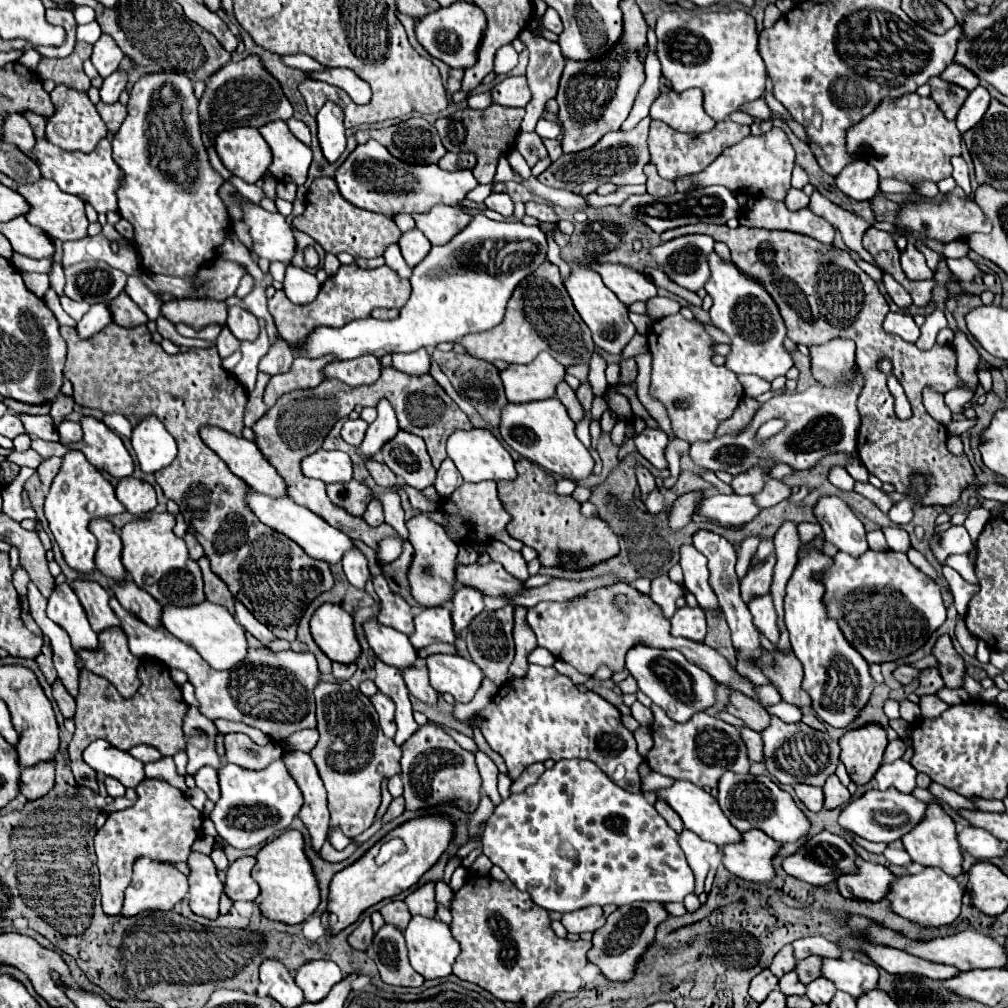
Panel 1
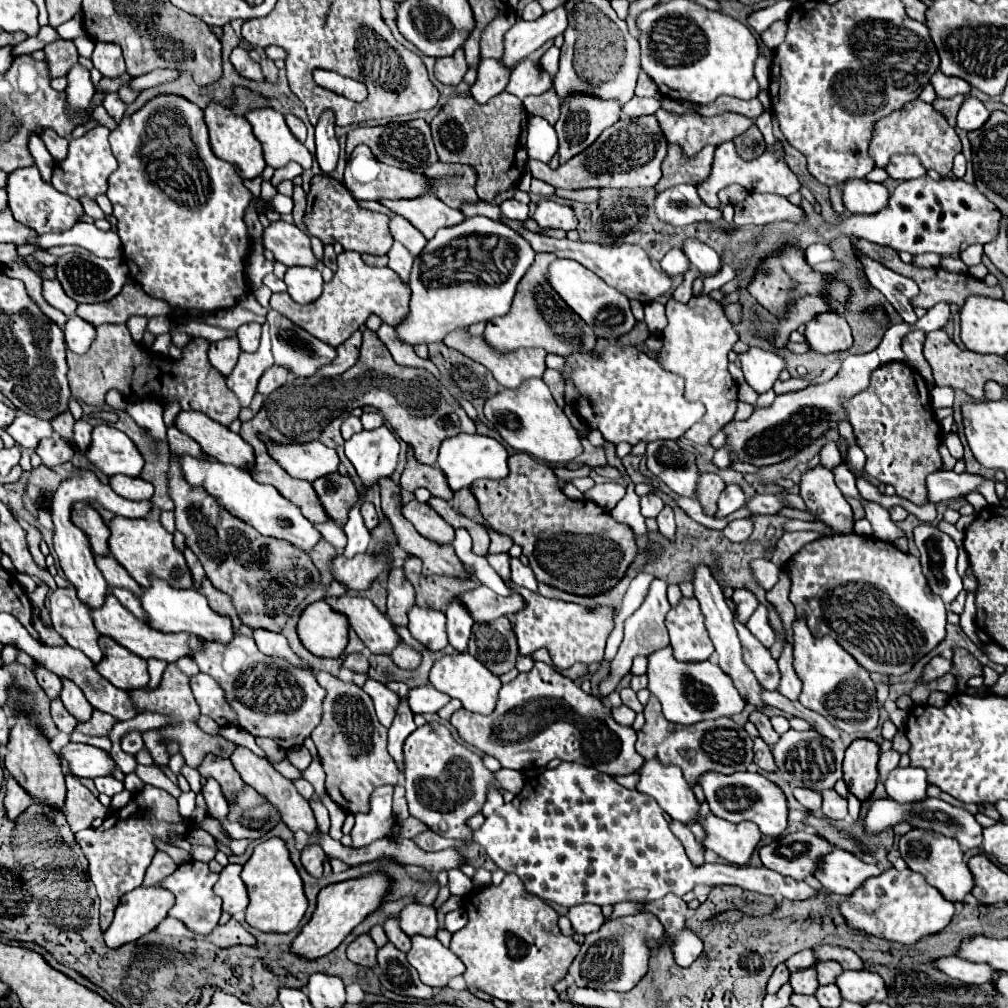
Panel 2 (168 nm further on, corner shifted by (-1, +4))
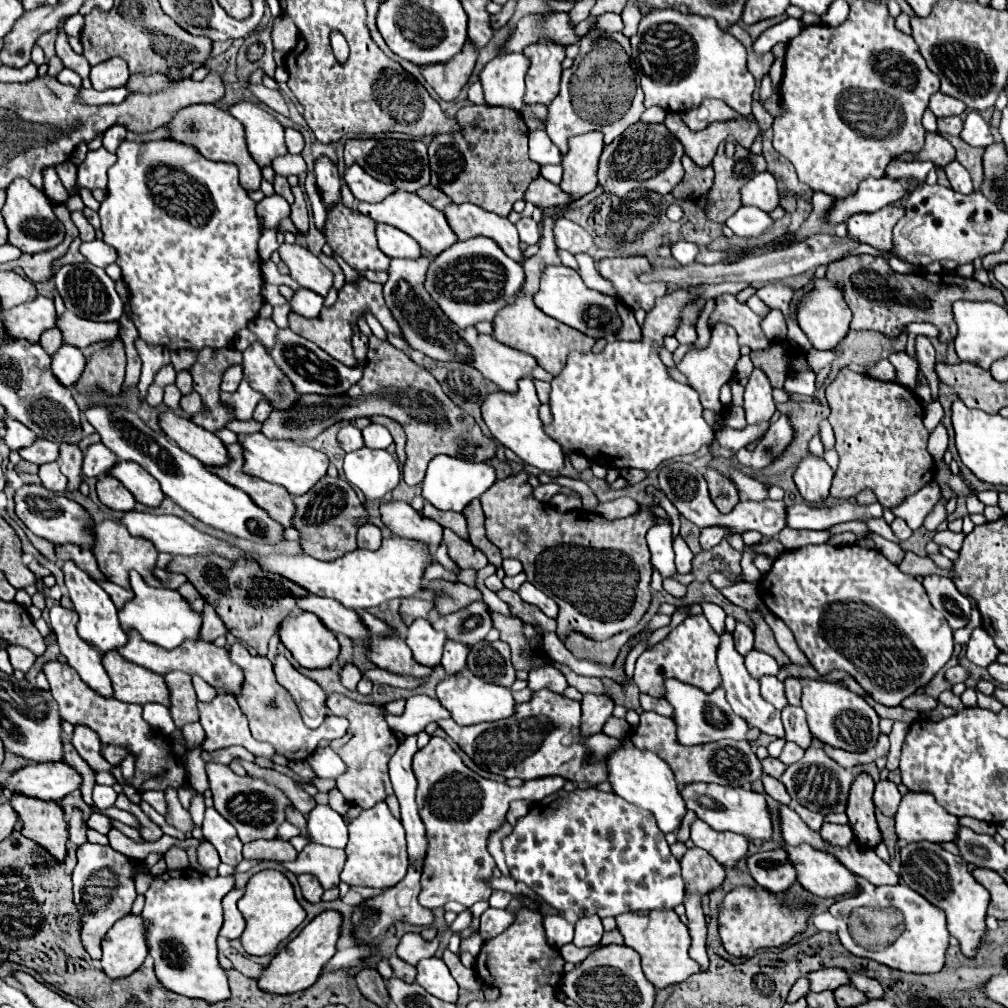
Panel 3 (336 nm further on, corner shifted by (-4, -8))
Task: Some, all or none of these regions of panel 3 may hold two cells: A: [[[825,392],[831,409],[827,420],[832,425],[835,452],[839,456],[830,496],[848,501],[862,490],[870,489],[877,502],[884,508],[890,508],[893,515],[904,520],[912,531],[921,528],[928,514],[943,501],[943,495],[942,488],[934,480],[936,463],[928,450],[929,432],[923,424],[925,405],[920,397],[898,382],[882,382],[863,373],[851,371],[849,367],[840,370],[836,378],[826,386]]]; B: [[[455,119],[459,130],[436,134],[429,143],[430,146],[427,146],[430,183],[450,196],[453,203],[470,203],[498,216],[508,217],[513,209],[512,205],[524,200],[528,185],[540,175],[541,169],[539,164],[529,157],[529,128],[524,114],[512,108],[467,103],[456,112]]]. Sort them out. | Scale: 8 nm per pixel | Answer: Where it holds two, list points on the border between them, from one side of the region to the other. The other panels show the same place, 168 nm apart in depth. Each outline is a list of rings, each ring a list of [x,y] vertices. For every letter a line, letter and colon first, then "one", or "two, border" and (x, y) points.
A: two, border (933, 480), (909, 495), (901, 503), (890, 508)
B: one

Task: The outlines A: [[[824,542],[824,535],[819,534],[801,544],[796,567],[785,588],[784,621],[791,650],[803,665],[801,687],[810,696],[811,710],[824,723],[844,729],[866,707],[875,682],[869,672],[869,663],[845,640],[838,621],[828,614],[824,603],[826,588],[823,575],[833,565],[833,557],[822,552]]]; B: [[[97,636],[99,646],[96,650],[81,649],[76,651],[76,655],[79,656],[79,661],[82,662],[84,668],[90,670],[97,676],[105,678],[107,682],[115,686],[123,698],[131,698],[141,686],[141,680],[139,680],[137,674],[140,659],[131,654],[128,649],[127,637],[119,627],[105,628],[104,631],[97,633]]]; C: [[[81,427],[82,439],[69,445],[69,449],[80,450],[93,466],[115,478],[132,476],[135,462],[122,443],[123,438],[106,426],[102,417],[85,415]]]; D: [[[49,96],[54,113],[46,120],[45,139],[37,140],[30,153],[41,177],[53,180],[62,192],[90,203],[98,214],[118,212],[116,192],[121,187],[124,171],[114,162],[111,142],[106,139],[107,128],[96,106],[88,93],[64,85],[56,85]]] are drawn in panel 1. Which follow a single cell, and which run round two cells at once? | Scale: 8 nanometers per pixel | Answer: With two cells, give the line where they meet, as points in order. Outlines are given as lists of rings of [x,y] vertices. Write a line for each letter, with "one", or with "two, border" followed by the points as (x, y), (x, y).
A: one
B: one
C: one
D: two, border (105, 137), (88, 152), (62, 149), (44, 139)

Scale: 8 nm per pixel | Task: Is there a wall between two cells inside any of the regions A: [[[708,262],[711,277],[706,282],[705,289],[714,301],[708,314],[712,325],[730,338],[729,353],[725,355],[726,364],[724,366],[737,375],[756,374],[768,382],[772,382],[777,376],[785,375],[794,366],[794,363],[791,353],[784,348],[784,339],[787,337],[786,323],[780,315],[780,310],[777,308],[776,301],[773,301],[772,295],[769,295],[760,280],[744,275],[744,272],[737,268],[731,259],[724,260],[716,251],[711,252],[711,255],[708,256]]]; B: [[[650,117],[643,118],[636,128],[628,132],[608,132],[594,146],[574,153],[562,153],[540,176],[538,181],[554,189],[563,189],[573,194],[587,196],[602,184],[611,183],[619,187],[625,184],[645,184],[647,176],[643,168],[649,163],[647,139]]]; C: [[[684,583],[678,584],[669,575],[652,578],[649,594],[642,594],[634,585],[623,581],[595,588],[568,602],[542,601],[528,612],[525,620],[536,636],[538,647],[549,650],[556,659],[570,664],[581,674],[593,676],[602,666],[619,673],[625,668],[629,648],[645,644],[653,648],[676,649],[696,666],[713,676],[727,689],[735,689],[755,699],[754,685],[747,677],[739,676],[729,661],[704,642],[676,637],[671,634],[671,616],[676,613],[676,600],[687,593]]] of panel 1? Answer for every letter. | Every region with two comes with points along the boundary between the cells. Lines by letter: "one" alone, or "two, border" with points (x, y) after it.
A: one
B: one
C: two, border (649, 594), (649, 597), (669, 618)

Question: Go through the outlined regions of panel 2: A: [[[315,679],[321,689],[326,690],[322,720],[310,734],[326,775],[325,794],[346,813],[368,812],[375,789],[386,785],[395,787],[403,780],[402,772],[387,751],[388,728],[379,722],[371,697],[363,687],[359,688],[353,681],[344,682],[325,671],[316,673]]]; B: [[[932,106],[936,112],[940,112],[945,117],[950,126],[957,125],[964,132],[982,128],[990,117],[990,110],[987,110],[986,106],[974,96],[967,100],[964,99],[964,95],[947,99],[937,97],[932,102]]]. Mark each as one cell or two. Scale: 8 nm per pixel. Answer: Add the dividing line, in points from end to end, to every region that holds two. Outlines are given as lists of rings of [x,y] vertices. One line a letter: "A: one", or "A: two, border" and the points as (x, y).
A: one
B: two, border (964, 99), (960, 103), (955, 116), (956, 124)

